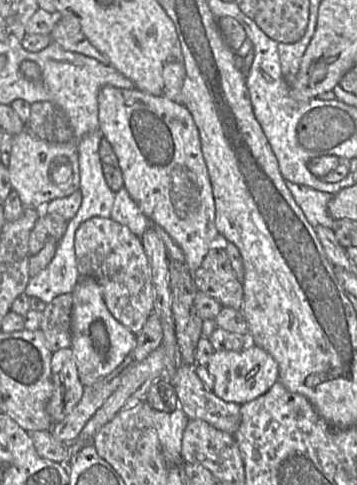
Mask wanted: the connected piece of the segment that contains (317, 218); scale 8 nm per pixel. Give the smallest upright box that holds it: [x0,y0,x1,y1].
[285,181,335,228]

